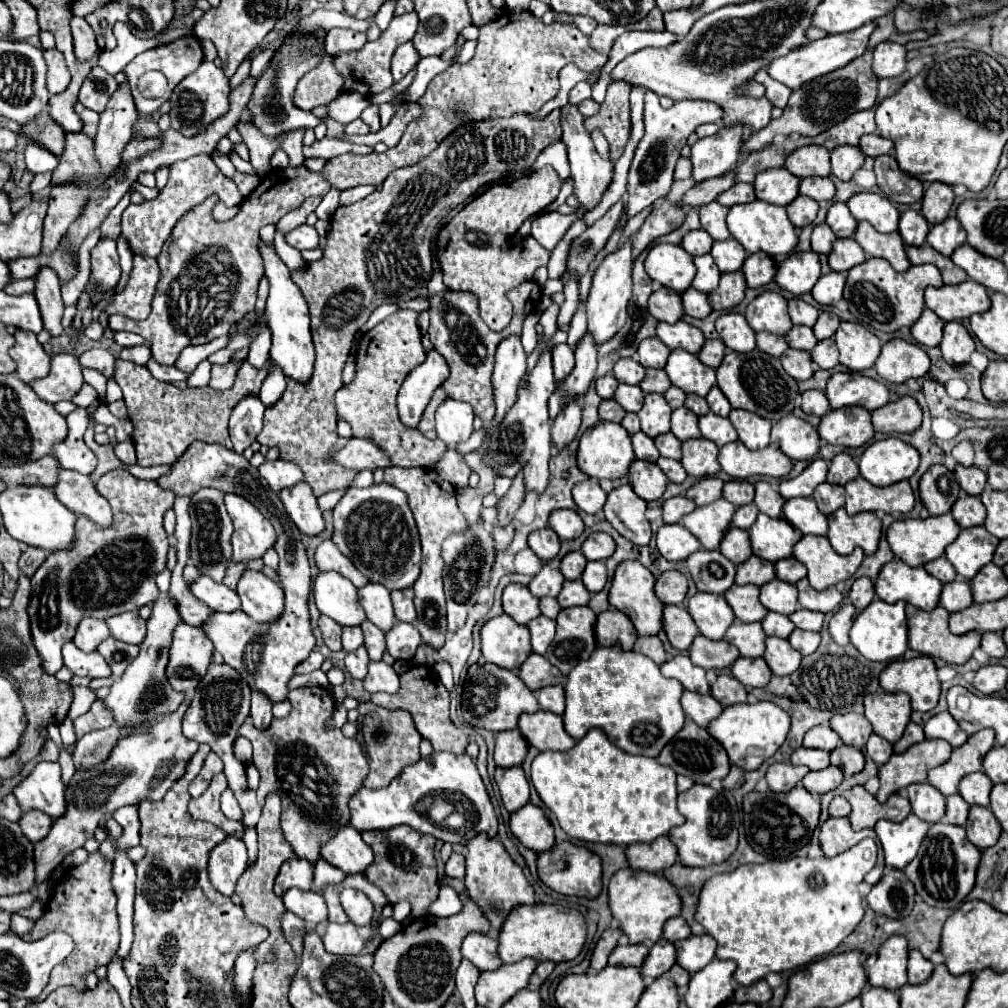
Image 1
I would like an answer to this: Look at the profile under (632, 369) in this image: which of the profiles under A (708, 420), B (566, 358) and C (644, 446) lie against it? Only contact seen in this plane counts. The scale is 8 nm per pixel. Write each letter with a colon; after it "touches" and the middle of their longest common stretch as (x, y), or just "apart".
A: apart
B: apart
C: apart

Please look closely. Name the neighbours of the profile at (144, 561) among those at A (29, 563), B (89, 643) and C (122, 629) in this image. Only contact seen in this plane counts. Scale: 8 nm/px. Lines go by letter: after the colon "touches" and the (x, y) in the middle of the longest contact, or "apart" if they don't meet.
A: touches (39, 565)
B: touches (82, 618)
C: touches (120, 613)

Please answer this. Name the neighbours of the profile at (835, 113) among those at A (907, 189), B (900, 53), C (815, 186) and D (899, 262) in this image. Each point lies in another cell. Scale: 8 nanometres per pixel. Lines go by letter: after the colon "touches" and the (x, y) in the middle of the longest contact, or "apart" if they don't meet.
A: apart
B: touches (872, 58)
C: apart
D: apart

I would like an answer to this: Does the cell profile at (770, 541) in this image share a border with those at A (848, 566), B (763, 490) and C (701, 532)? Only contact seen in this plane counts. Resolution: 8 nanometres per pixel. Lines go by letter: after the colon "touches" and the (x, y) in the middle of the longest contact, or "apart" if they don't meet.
A: touches (796, 543)
B: touches (770, 515)
C: apart

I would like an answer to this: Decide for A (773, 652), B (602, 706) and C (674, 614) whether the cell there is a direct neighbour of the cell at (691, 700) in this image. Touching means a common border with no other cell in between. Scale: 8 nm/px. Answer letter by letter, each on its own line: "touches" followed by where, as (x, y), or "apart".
A: apart
B: touches (681, 705)
C: apart

